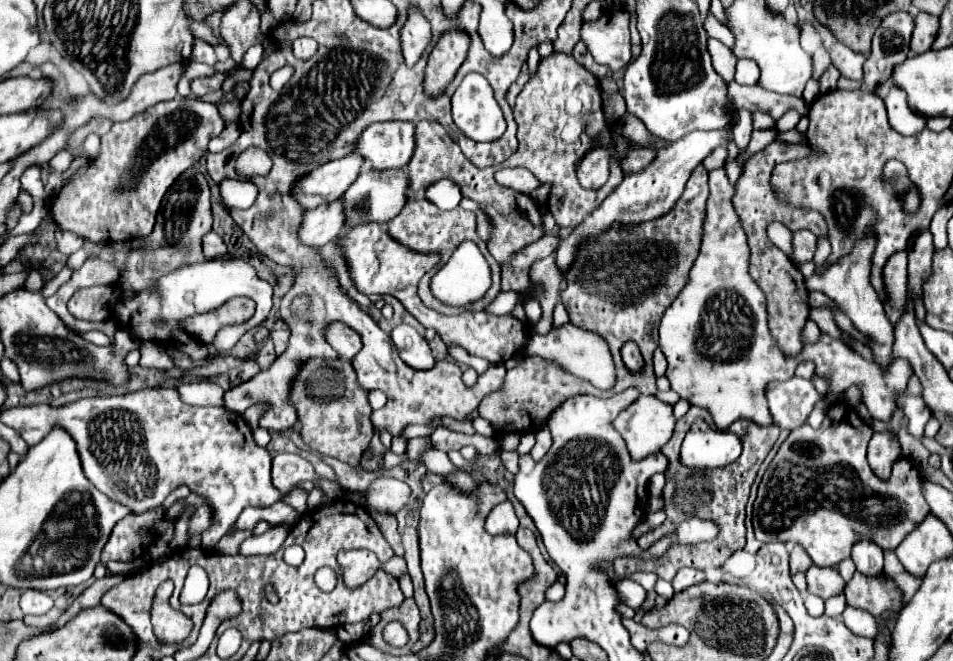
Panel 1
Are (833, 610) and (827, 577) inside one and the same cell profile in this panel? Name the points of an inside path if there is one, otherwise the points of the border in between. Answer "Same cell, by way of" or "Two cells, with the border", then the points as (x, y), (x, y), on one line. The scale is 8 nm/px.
Two cells, with the border (825, 601), (828, 598), (830, 598), (830, 596), (835, 596), (835, 593), (844, 592)

